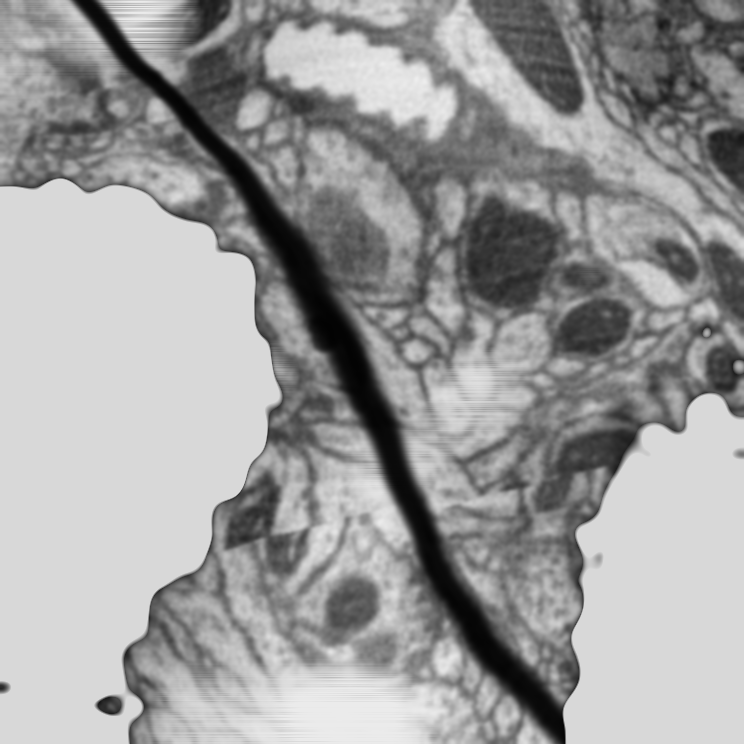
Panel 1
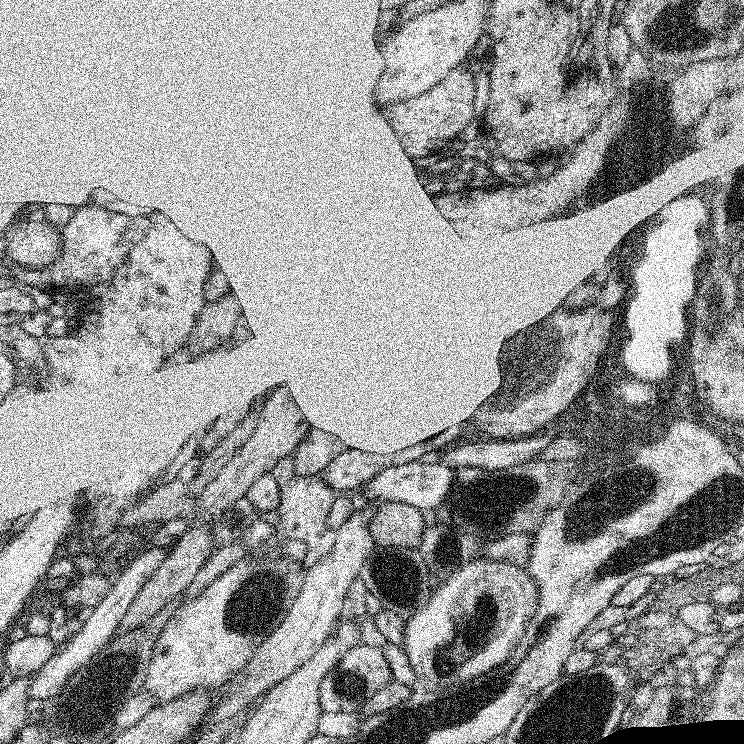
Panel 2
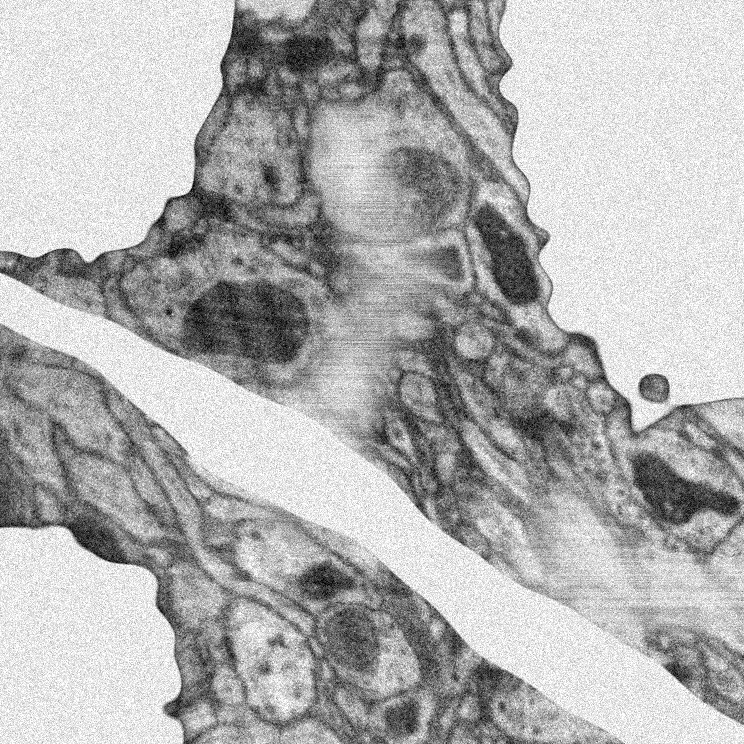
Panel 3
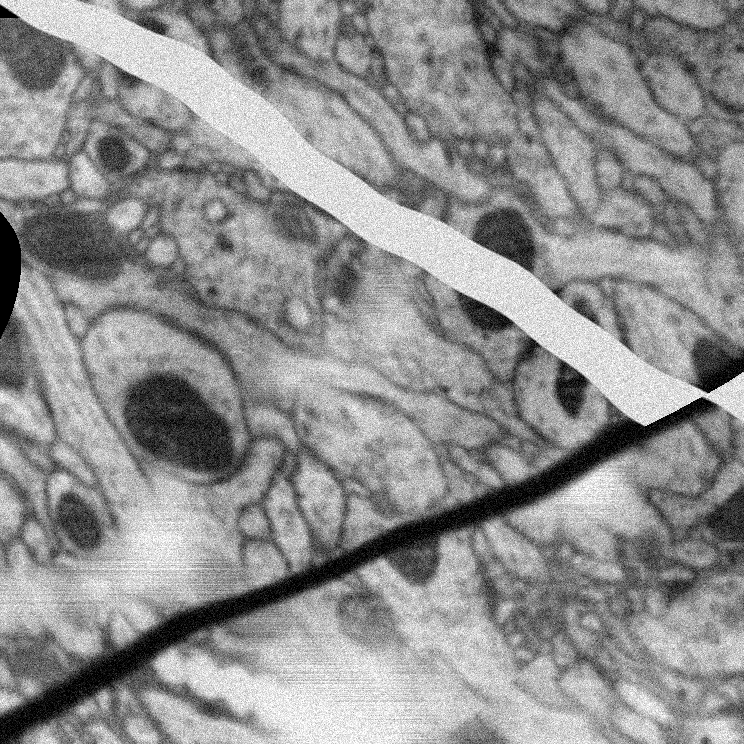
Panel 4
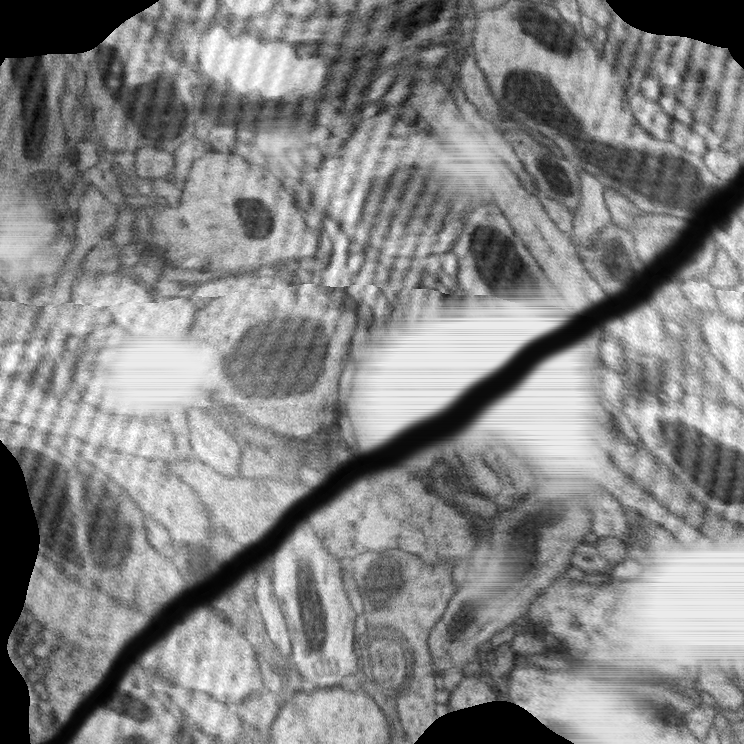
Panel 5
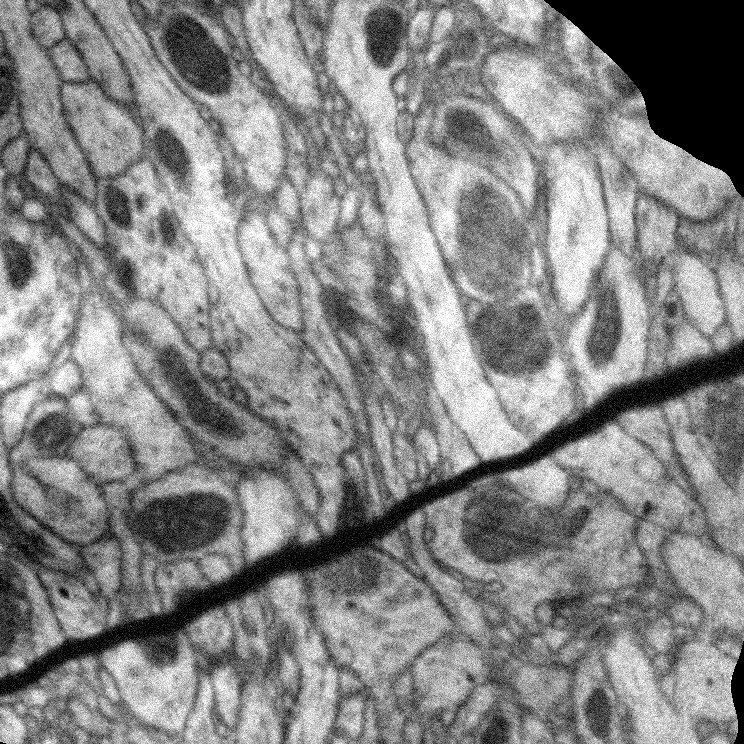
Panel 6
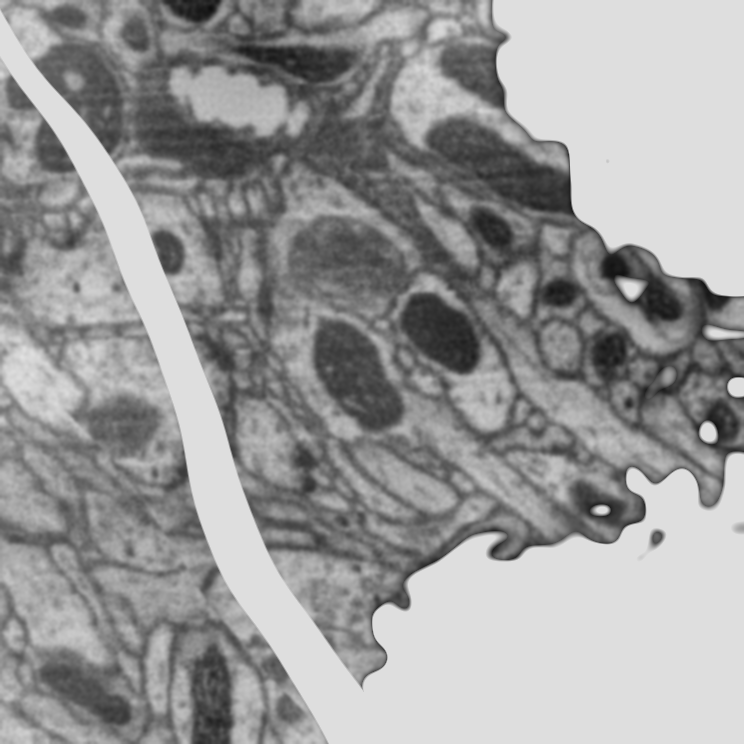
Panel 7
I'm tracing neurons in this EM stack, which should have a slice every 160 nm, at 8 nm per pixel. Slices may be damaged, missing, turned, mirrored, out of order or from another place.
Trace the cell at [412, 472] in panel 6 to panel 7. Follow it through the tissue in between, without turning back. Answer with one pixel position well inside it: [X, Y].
[436, 497]

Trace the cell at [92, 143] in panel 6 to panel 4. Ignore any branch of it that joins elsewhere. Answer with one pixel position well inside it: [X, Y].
[170, 402]

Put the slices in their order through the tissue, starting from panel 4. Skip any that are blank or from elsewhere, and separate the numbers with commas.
4, 1, 2, 7, 5, 3, 6

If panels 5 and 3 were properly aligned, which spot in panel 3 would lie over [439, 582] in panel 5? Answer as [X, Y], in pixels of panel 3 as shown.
[399, 646]

